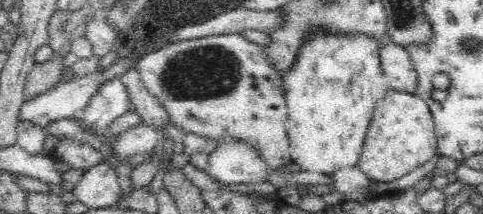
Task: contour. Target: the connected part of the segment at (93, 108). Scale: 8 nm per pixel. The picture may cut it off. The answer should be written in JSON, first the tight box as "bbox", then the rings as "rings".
{"bbox":[81,77,130,134],"rings":[[[119,77],[104,81],[81,111],[83,125],[93,134],[106,134],[109,125],[128,111],[130,97]]]}

